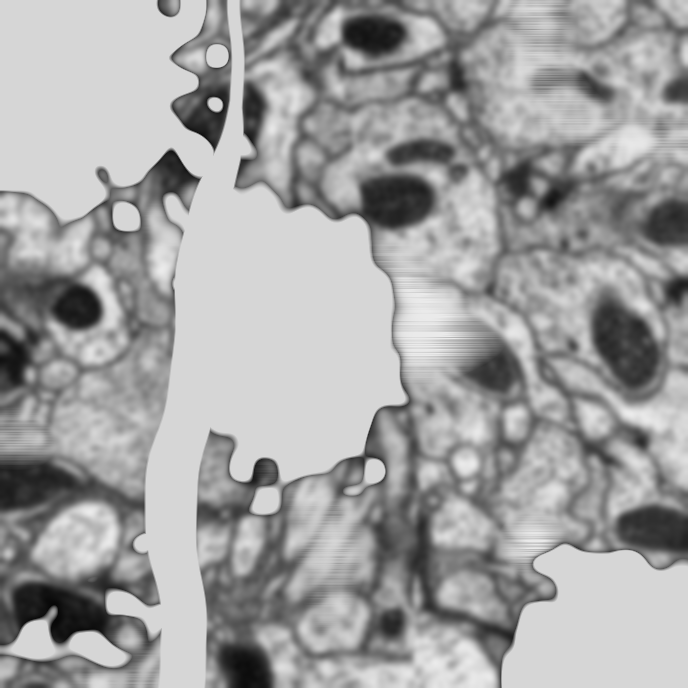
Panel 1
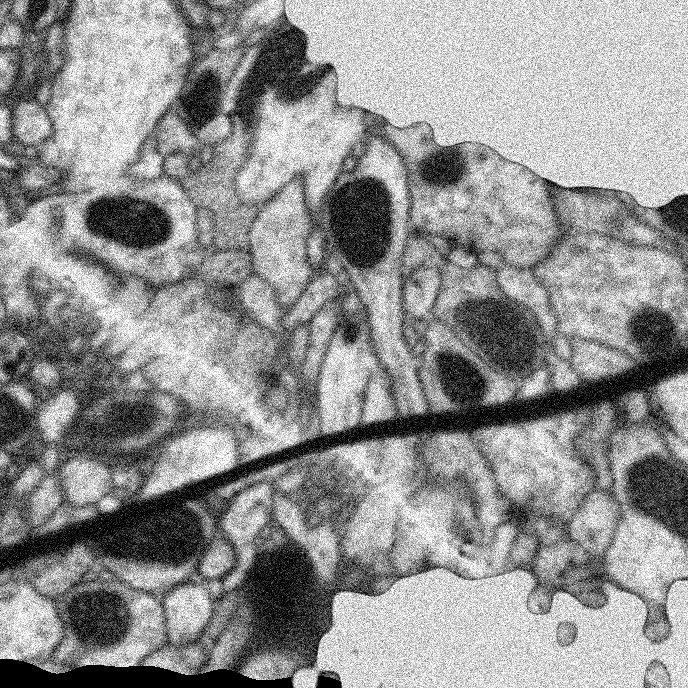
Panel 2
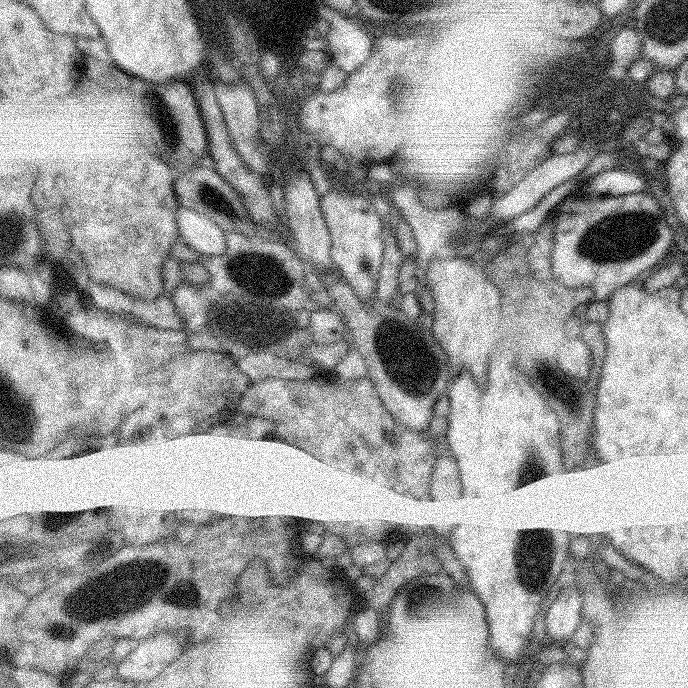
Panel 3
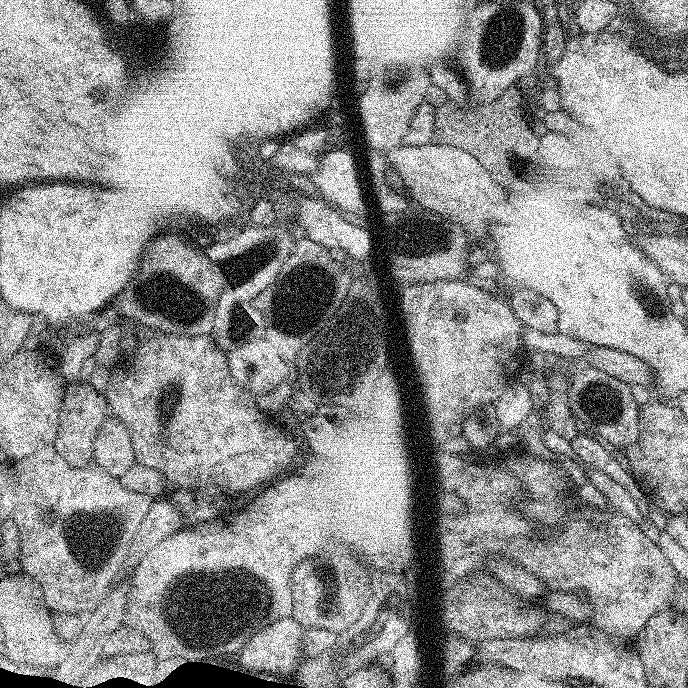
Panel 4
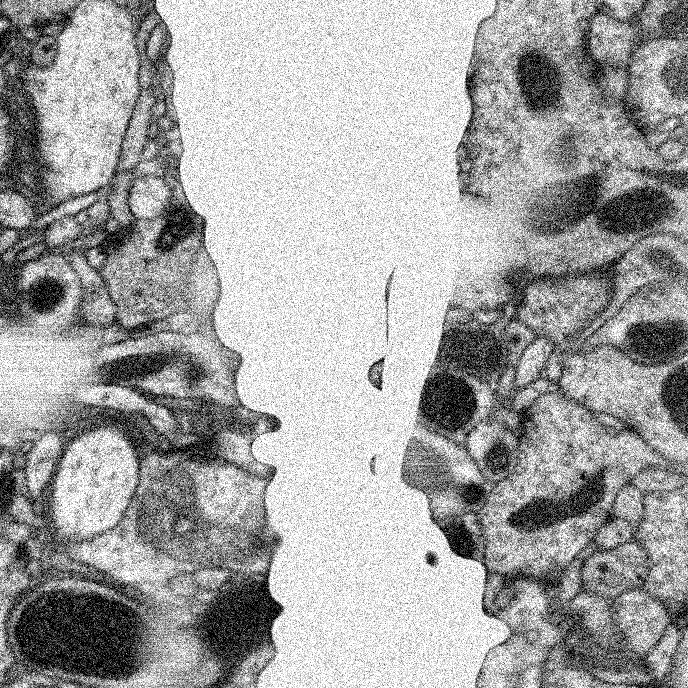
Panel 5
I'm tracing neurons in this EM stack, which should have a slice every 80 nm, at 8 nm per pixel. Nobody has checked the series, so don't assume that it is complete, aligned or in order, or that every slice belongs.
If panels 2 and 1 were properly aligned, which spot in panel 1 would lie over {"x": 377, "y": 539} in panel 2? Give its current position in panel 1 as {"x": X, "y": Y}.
{"x": 352, "y": 622}

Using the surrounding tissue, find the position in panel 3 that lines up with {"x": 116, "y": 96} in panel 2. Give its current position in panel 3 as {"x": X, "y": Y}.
{"x": 650, "y": 361}

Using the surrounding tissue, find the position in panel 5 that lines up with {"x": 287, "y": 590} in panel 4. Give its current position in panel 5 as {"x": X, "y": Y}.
{"x": 671, "y": 356}

